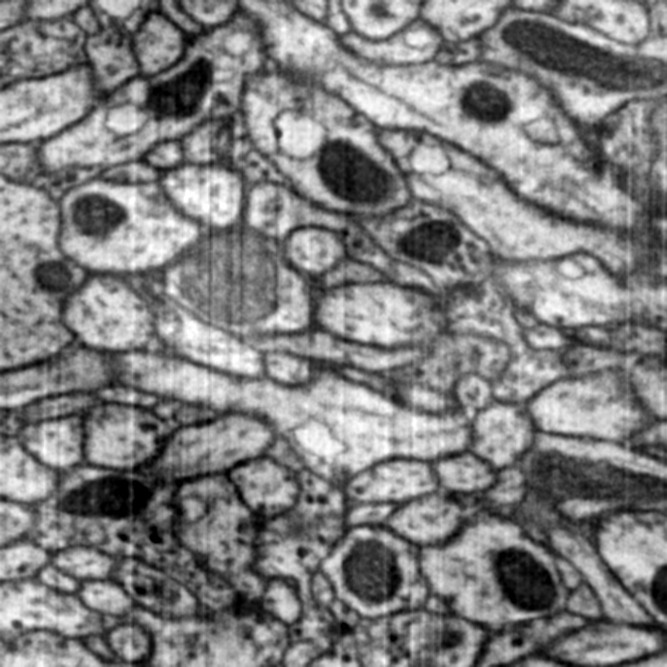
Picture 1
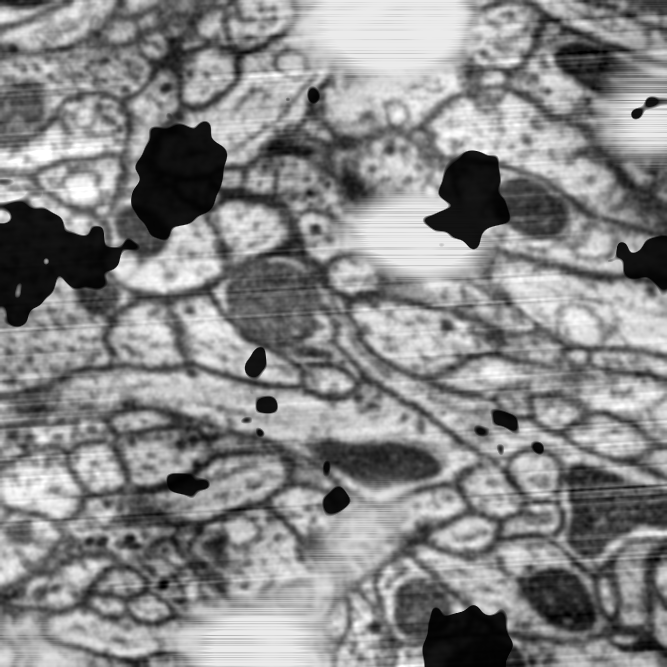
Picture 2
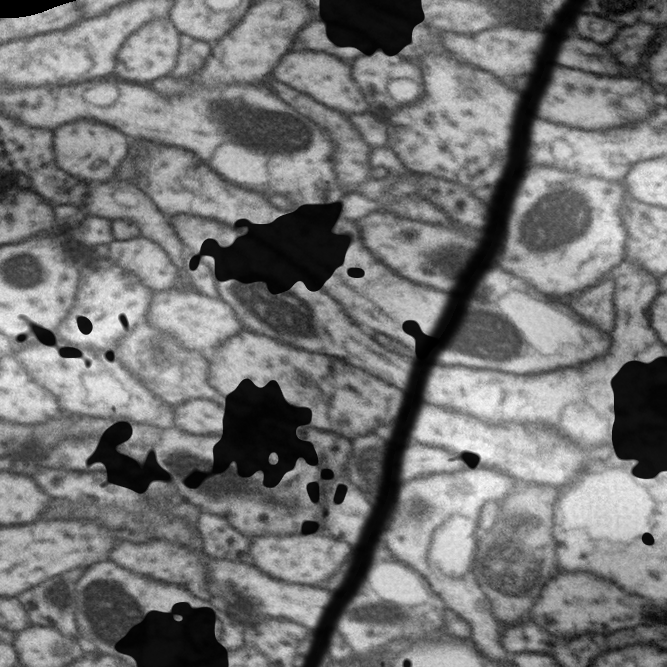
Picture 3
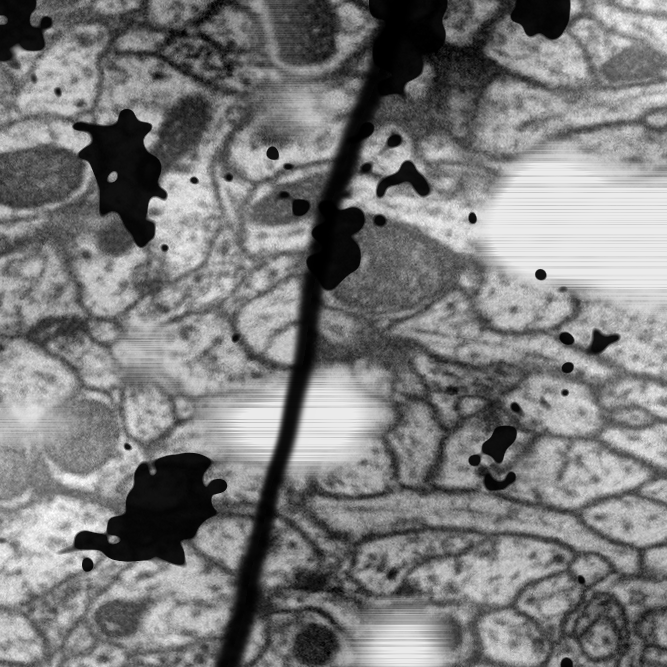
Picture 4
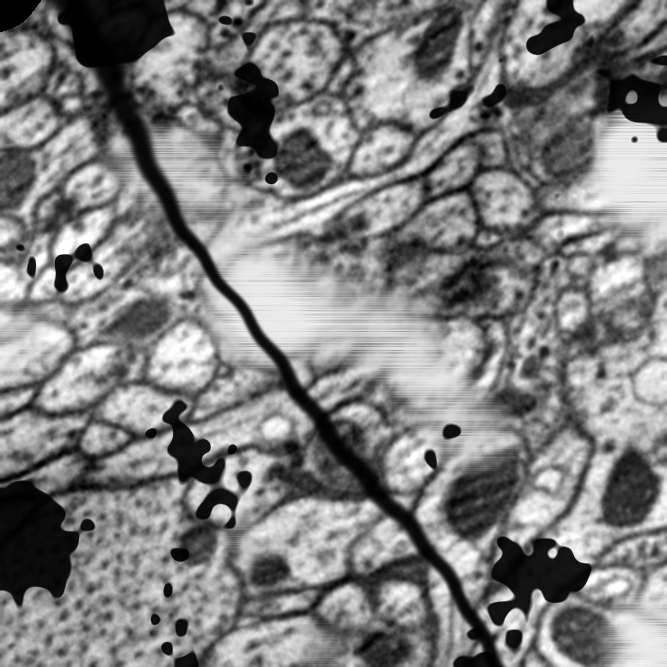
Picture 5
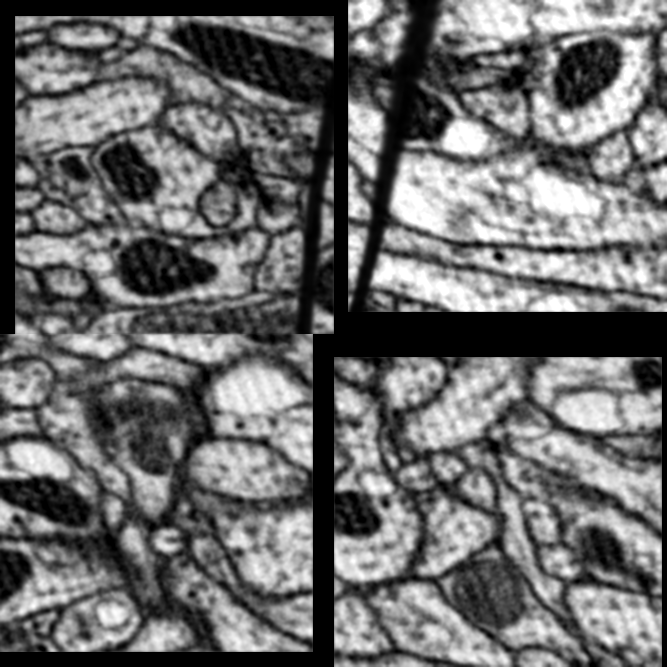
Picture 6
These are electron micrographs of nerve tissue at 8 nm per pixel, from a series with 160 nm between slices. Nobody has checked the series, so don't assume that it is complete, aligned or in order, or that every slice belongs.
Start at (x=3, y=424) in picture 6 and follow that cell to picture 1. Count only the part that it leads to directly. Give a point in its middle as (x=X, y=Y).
(x=510, y=489)

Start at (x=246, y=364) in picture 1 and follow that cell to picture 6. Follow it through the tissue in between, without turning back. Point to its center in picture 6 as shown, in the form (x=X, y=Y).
(x=416, y=614)

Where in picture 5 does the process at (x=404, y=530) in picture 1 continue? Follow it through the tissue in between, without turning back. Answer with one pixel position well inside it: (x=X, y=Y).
(x=379, y=151)

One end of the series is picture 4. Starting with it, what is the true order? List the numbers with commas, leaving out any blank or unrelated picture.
4, 5, 1, 2, 6, 3

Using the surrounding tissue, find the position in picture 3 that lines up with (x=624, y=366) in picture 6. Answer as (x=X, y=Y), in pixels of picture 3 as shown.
(x=283, y=119)

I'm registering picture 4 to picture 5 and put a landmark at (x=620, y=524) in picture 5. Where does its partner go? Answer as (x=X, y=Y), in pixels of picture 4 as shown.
(x=215, y=89)

